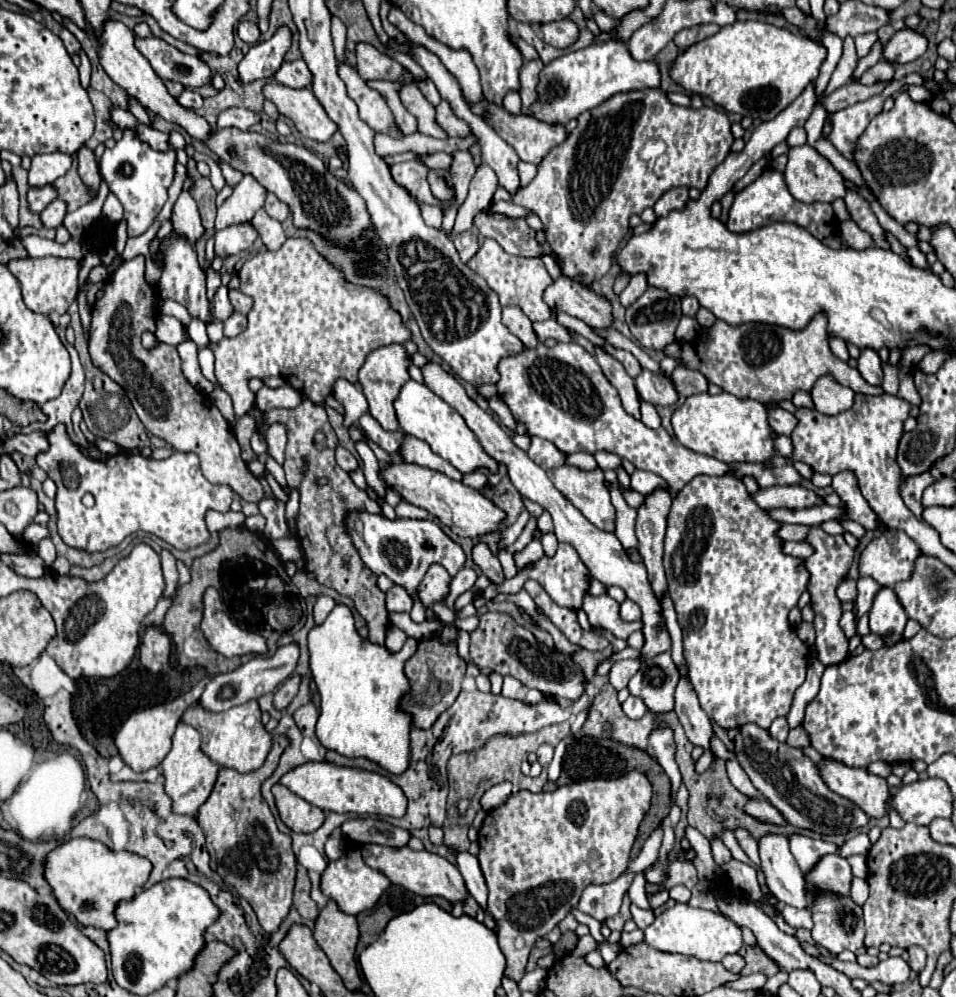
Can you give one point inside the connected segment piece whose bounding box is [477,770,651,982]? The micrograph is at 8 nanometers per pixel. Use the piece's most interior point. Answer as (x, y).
(539, 852)

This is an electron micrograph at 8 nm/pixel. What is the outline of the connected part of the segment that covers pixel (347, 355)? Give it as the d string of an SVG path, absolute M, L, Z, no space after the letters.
M287 238L277 252L259 252L241 266L241 292L255 300L249 312L249 326L235 338L223 338L217 346L209 344L215 354L215 376L219 386L233 398L235 418L245 414L245 402L251 404L251 392L247 388L249 378L269 378L283 376L287 384L299 390L305 398L313 402L323 402L331 394L331 386L337 378L347 378L357 384L357 370L363 366L365 356L387 344L409 340L409 330L403 326L397 312L389 310L387 300L361 286L353 286L343 280L321 254L313 250L309 240Z

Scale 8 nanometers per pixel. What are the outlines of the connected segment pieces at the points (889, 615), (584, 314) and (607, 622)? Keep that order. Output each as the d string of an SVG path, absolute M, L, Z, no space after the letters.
M881 588L869 612L869 626L873 634L891 634L887 636L885 644L893 644L901 640L903 628L907 622L907 614L891 588Z
M561 276L545 290L545 302L557 310L581 318L591 328L607 330L613 326L611 300L597 294L589 286L581 286L567 276Z
M587 594L583 600L583 610L589 616L589 622L593 626L601 626L603 630L609 630L613 636L617 638L627 638L631 632L640 631L642 622L621 622L619 616L619 602L613 600L611 596L603 594L603 596L591 596Z

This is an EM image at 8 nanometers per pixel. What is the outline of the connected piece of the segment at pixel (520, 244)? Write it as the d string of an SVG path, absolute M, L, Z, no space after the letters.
M479 212L475 216L475 228L481 236L497 240L505 252L519 256L541 256L551 254L549 246L539 246L535 242L535 230L527 226L523 218L503 218L503 222L491 218L487 212Z

